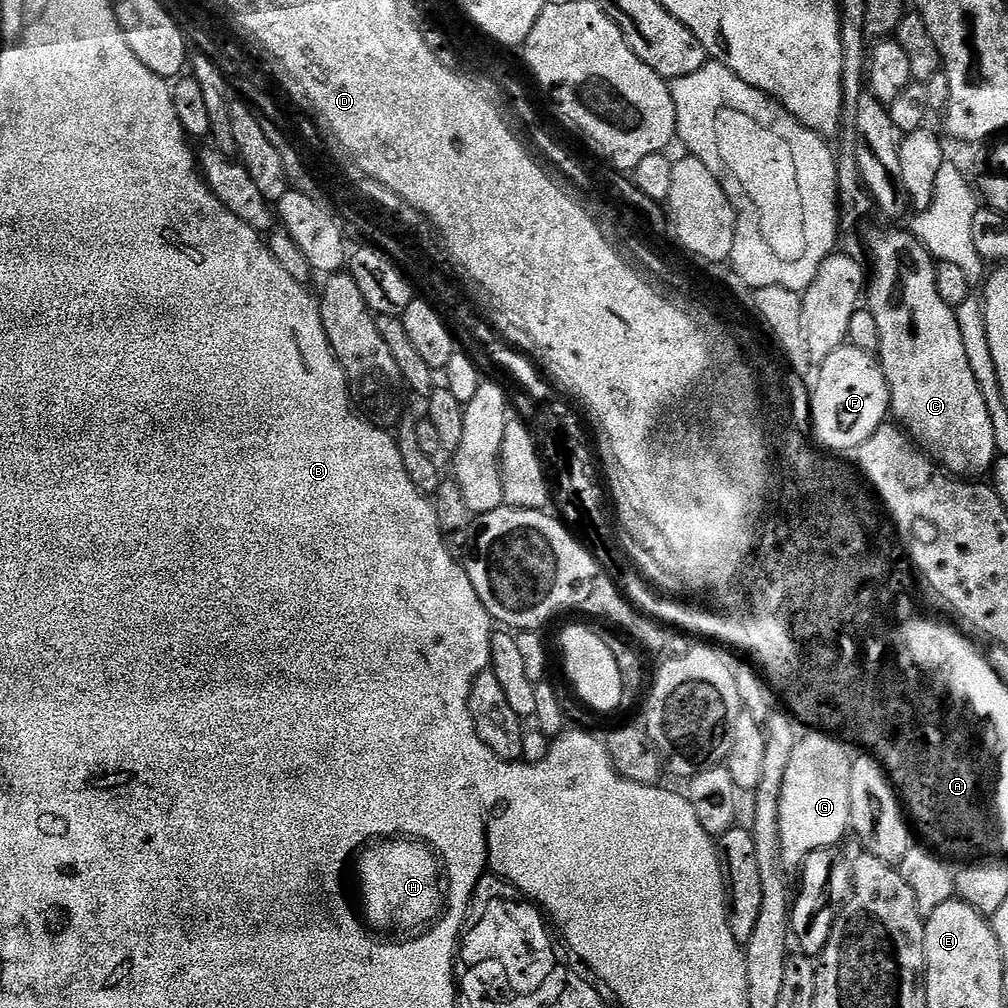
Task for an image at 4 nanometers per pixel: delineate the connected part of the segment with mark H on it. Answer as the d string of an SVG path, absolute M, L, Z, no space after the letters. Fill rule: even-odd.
M396 832L384 836L374 834L371 838L366 838L362 846L350 846L348 860L343 860L340 868L340 893L348 904L349 914L356 920L358 931L364 932L364 937L382 946L410 946L416 940L424 940L430 933L436 932L436 927L444 924L445 918L452 912L453 906L456 905L456 883L452 880L453 874L454 872L448 872L448 860L444 860L444 852L440 852L440 848L432 844L432 840L424 840L424 836L412 836L412 832Z

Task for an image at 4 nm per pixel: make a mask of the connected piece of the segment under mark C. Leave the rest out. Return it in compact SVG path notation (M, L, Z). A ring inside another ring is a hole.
M876 228L868 236L868 252L872 255L872 268L870 264L870 279L866 284L866 306L874 314L874 322L878 322L878 334L880 335L880 351L878 359L880 368L884 372L884 377L888 383L888 389L892 395L891 415L894 417L895 423L945 473L951 474L956 478L980 478L980 476L989 471L995 465L998 459L996 443L994 442L994 426L990 426L990 410L986 406L986 398L982 398L982 390L976 381L974 370L970 370L970 358L966 358L966 346L962 343L962 330L958 326L958 318L956 317L956 309L946 306L946 302L942 302L942 294L938 294L938 282L936 281L937 261L932 259L931 254L924 249L924 244L911 231L900 228Z

